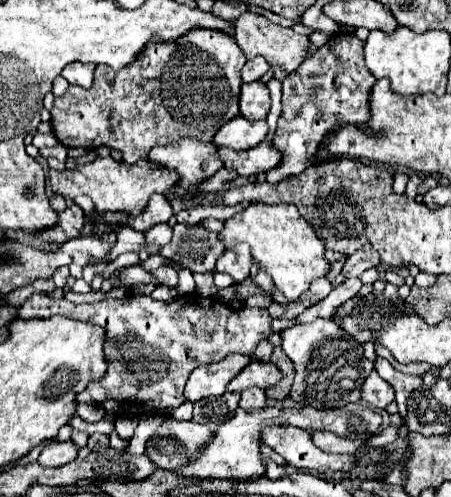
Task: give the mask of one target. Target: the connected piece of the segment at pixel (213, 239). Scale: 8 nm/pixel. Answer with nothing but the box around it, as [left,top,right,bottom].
[162,224,224,272]

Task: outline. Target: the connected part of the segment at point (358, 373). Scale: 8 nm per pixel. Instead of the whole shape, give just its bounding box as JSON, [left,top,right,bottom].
[282,318,374,410]

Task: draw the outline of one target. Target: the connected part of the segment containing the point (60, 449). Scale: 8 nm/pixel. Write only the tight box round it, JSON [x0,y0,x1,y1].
[38,442,78,466]

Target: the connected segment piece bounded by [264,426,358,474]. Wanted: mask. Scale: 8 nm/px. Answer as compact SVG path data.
M294 426L268 428L264 432L264 444L276 450L290 466L304 468L316 474L350 470L352 466L358 464L358 458L354 456L322 452L320 448L316 448L308 432L294 428Z

